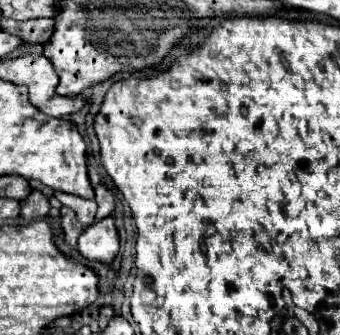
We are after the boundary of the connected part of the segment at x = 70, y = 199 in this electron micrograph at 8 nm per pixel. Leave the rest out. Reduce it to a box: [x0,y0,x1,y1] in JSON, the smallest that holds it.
[54,191,96,227]

